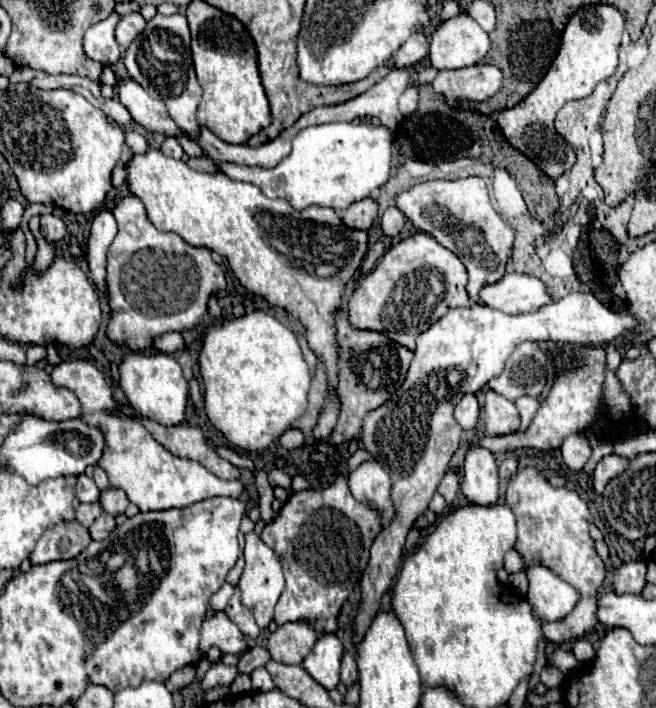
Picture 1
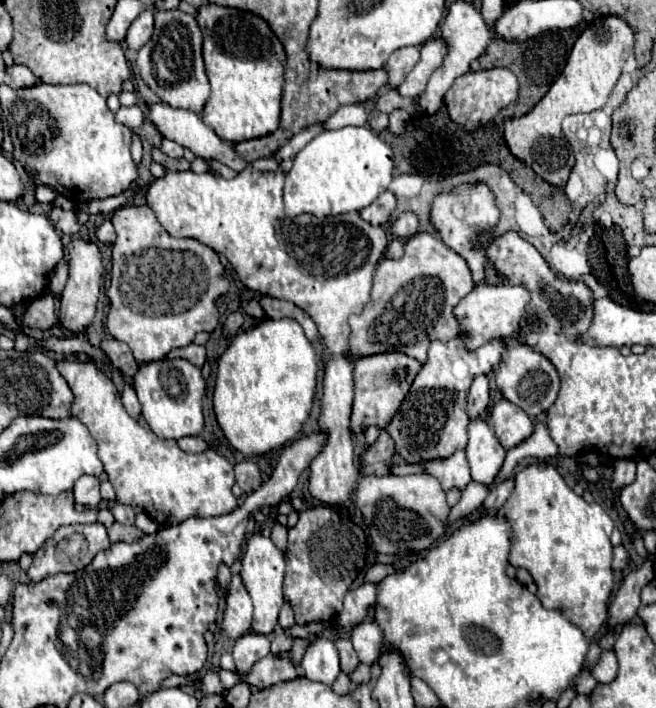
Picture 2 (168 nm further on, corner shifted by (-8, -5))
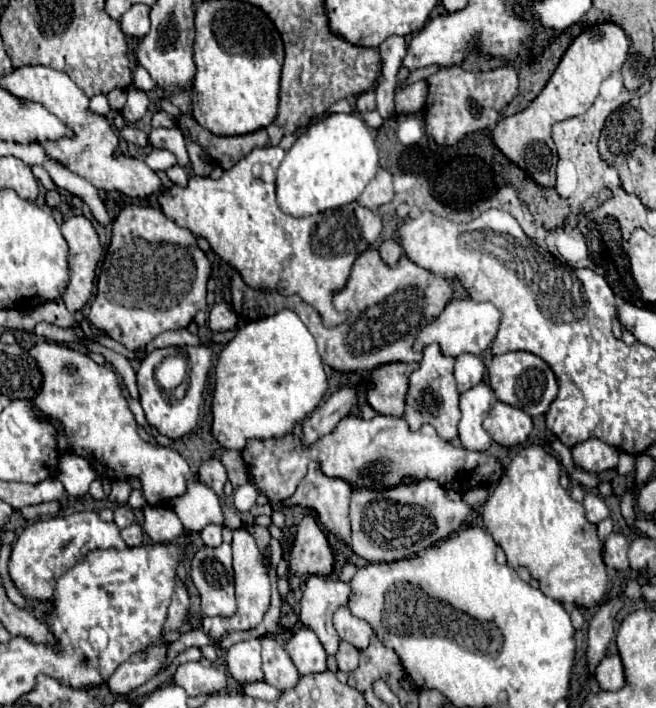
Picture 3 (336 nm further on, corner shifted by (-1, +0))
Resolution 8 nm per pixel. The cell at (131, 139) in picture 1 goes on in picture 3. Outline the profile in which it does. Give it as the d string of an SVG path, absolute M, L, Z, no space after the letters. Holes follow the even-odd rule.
M173 166L173 168L169 168L169 170L167 170L167 176L169 176L169 180L171 180L173 184L179 184L179 186L185 186L187 180L189 180L187 170L181 168L181 166Z

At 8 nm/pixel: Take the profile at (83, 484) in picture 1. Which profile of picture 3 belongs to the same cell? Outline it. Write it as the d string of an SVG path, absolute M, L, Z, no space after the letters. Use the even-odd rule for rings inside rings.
M69 452L57 466L57 478L63 482L69 496L85 496L97 474L83 456Z

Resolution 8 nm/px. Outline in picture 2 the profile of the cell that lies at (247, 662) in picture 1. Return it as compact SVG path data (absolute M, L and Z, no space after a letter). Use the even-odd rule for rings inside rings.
M276 627L274 629L274 639L272 639L272 653L276 653L276 655L284 653L286 655L290 651L290 647L292 647L292 641L294 639L288 637L282 627Z

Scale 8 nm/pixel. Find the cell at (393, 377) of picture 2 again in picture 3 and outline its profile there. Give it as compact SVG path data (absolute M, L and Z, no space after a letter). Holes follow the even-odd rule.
M393 362L393 364L381 364L369 374L369 388L367 388L367 402L375 412L383 416L403 416L405 406L405 394L407 394L407 382L413 366L405 362Z

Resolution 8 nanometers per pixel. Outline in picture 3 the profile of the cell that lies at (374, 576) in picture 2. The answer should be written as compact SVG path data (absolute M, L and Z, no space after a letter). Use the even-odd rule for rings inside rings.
M317 576L309 578L303 590L299 618L307 628L311 628L319 636L329 656L337 654L337 648L341 642L339 634L331 624L331 616L339 606L347 604L349 594L351 594L351 584L317 578Z

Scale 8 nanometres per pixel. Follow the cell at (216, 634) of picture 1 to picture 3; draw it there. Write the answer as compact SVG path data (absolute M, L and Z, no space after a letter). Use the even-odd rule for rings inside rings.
M251 638L233 644L225 652L225 664L231 676L243 684L243 682L257 682L263 680L261 672L261 640Z

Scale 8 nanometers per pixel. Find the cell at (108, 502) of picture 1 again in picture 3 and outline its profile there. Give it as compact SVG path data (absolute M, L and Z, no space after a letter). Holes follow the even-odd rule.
M117 506L115 508L115 524L119 528L125 528L125 526L129 526L133 522L135 522L135 514L133 514L133 510L129 506Z

